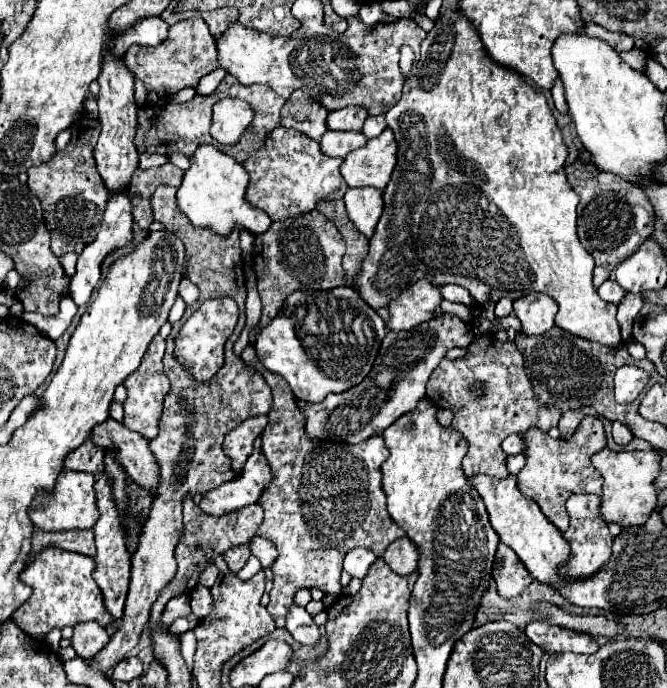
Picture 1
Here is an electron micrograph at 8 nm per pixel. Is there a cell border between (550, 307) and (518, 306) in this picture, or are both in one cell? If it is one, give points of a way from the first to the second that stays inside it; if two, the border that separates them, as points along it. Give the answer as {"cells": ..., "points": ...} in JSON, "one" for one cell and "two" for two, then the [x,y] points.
{"cells":"one","points":[[525,318]]}

